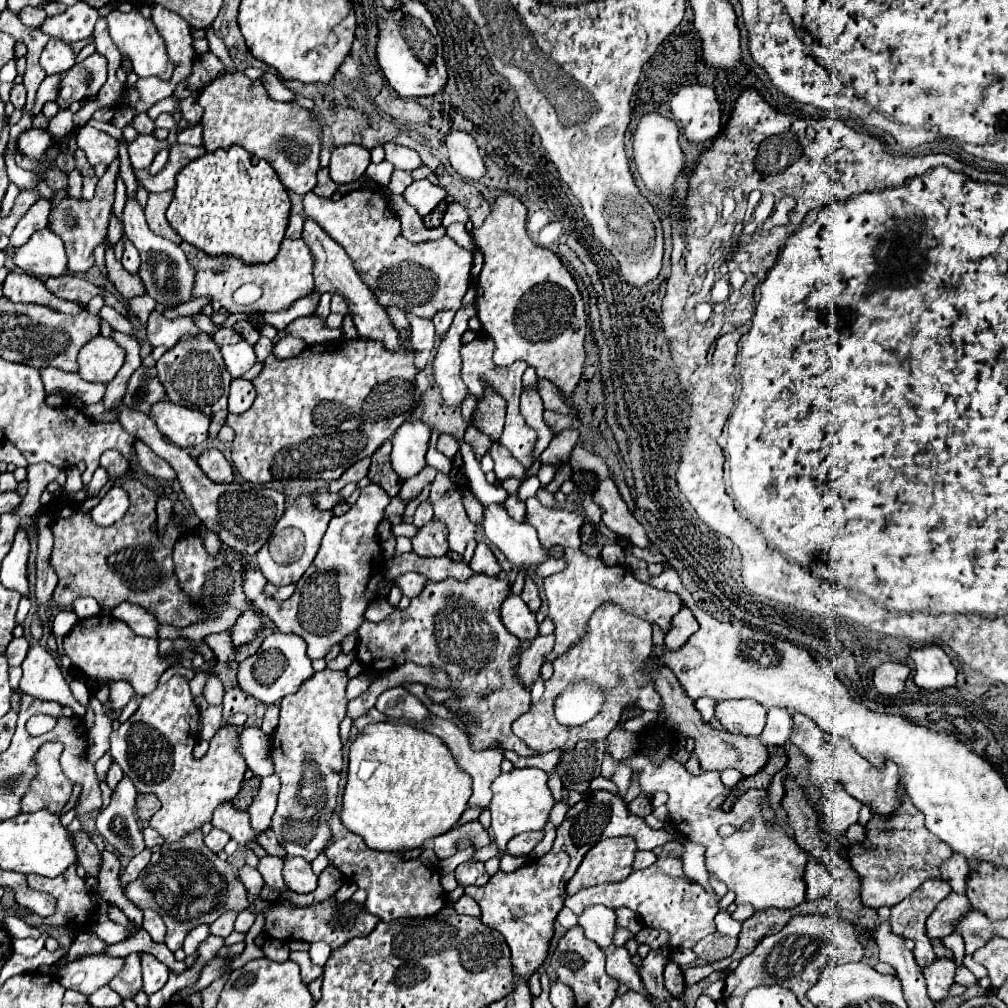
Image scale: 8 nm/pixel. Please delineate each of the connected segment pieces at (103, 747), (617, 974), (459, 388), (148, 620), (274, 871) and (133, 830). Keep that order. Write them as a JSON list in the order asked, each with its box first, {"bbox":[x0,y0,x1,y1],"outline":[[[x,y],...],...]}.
[{"bbox":[87,695,113,764],"outline":[[[91,695],[89,699],[90,705],[95,714],[95,721],[93,727],[88,732],[88,738],[94,742],[93,747],[87,751],[87,758],[95,764],[110,748],[110,734],[113,729],[110,722],[110,713],[106,710],[102,711],[102,703]]]},{"bbox":[602,944,648,996],"outline":[[[610,944],[602,952],[606,956],[606,972],[608,972],[608,976],[616,978],[620,984],[626,984],[630,990],[636,990],[636,992],[648,996],[646,990],[644,990],[644,984],[640,980],[638,968],[630,962],[630,954],[628,954],[628,950],[624,946],[618,948],[618,946]]]},{"bbox":[434,304,476,406],"outline":[[[472,304],[460,308],[454,316],[454,322],[448,330],[448,334],[442,338],[436,360],[434,360],[434,378],[436,384],[442,388],[442,398],[448,406],[460,406],[464,396],[468,394],[466,384],[460,378],[460,338],[468,330],[468,320],[476,316],[476,310]]]},{"bbox":[112,602,160,638],"outline":[[[124,602],[118,608],[113,609],[112,616],[126,623],[132,629],[132,632],[136,632],[140,636],[158,638],[158,626],[160,626],[158,620],[150,612],[146,612],[144,608],[136,606],[136,604]]]},{"bbox":[258,856,284,890],"outline":[[[264,856],[264,858],[260,858],[260,862],[258,862],[258,872],[262,874],[264,882],[266,882],[270,888],[284,890],[282,864],[284,864],[284,860],[280,860],[280,858],[276,858],[276,856]]]},{"bbox":[96,776,146,858],"outline":[[[128,776],[122,778],[110,798],[110,806],[96,818],[100,836],[114,846],[114,852],[126,858],[138,856],[146,844],[140,822],[136,818],[136,788]]]}]

